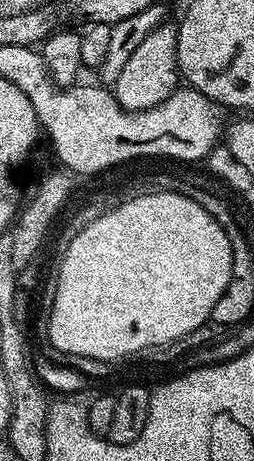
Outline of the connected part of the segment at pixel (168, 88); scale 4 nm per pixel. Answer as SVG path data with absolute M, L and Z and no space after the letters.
M170 24L158 25L153 31L149 32L142 44L128 58L124 58L120 62L120 71L116 74L116 86L114 85L114 93L116 103L124 110L149 110L154 108L154 104L162 104L162 100L166 100L171 96L172 91L181 85L182 75L180 73L180 65L178 64L178 36L179 29L175 25Z

